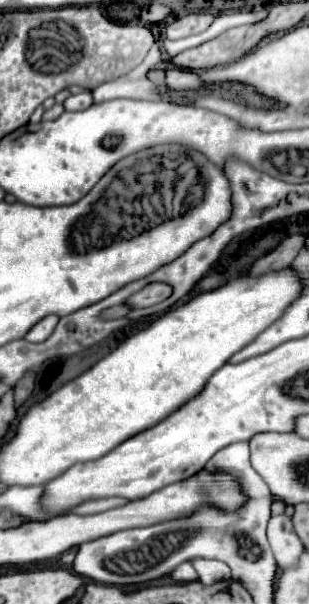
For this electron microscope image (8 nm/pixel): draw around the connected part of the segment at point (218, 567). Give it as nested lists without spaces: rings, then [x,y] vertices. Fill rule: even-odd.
[[[195,557],[195,559],[191,559],[191,565],[195,567],[199,581],[205,585],[211,585],[211,583],[221,581],[221,579],[231,579],[231,569],[223,561]]]

